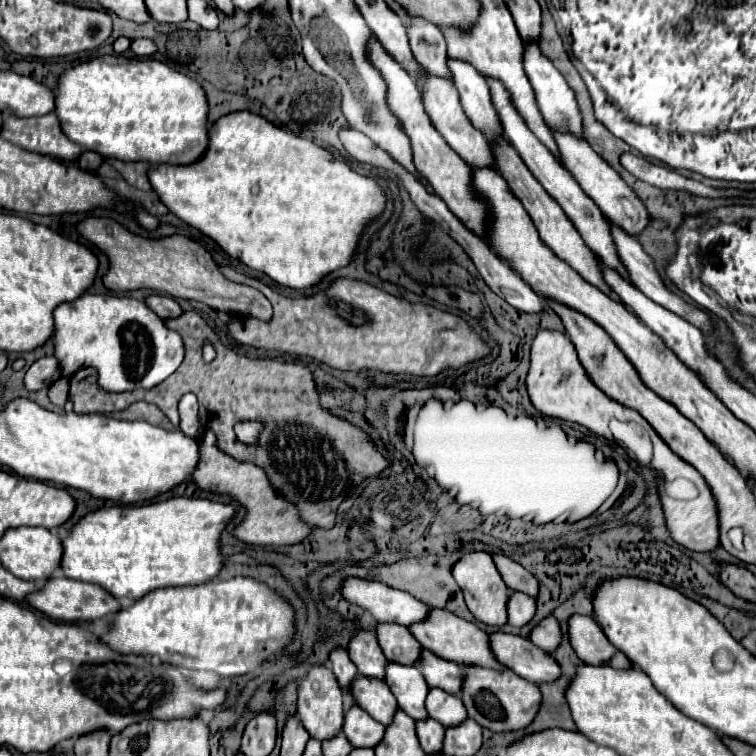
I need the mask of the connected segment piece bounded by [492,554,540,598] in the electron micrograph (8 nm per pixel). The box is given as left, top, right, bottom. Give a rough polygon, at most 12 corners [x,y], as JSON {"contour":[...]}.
{"contour":[[492,556],[510,590],[538,596],[540,584],[526,568]]}

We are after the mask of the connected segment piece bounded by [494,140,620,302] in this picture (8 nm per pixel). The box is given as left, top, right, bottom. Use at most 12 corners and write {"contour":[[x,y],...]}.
{"contour":[[494,144],[502,178],[544,244],[588,284],[620,300],[596,254],[518,152]]}

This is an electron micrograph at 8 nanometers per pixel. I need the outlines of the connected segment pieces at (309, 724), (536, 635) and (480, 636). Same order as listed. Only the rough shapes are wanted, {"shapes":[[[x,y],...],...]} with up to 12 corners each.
{"shapes":[[[328,666],[298,688],[302,726],[316,740],[344,724],[344,692]],[[554,616],[544,618],[530,634],[530,640],[554,652],[562,632]],[[432,608],[410,626],[426,650],[456,664],[502,670],[488,634]]]}

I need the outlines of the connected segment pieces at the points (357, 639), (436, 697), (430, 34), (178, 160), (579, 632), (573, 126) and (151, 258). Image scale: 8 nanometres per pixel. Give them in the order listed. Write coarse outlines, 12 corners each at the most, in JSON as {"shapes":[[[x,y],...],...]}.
{"shapes":[[[356,632],[348,654],[360,676],[386,678],[374,632]],[[440,688],[428,692],[426,710],[444,728],[468,718],[466,706]],[[410,18],[414,58],[432,76],[452,80],[442,32]],[[158,60],[66,70],[56,114],[104,158],[194,164],[204,88]],[[594,618],[568,620],[570,644],[592,666],[630,668]],[[536,44],[524,68],[538,108],[554,132],[582,138],[572,88]],[[86,218],[84,238],[108,254],[104,286],[146,288],[214,310],[272,318],[256,288],[224,278],[192,238],[134,236]]]}

